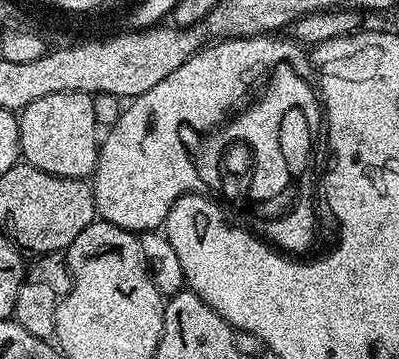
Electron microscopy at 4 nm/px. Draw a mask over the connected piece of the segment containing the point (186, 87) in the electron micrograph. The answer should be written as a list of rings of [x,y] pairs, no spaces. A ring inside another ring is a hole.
[[[256,34],[248,38],[224,38],[211,42],[209,46],[197,50],[187,62],[180,64],[176,72],[168,72],[168,76],[164,76],[156,88],[148,88],[148,92],[127,105],[130,107],[115,120],[114,127],[107,134],[105,131],[98,147],[98,163],[94,165],[92,189],[94,208],[101,221],[111,222],[125,230],[154,232],[165,223],[176,200],[195,193],[197,178],[194,170],[191,170],[193,161],[188,160],[179,145],[180,124],[217,130],[222,121],[229,114],[235,113],[239,104],[248,97],[246,89],[254,85],[257,87],[280,64],[283,55],[292,51],[290,44],[281,42],[278,38],[280,37],[270,34]]]

